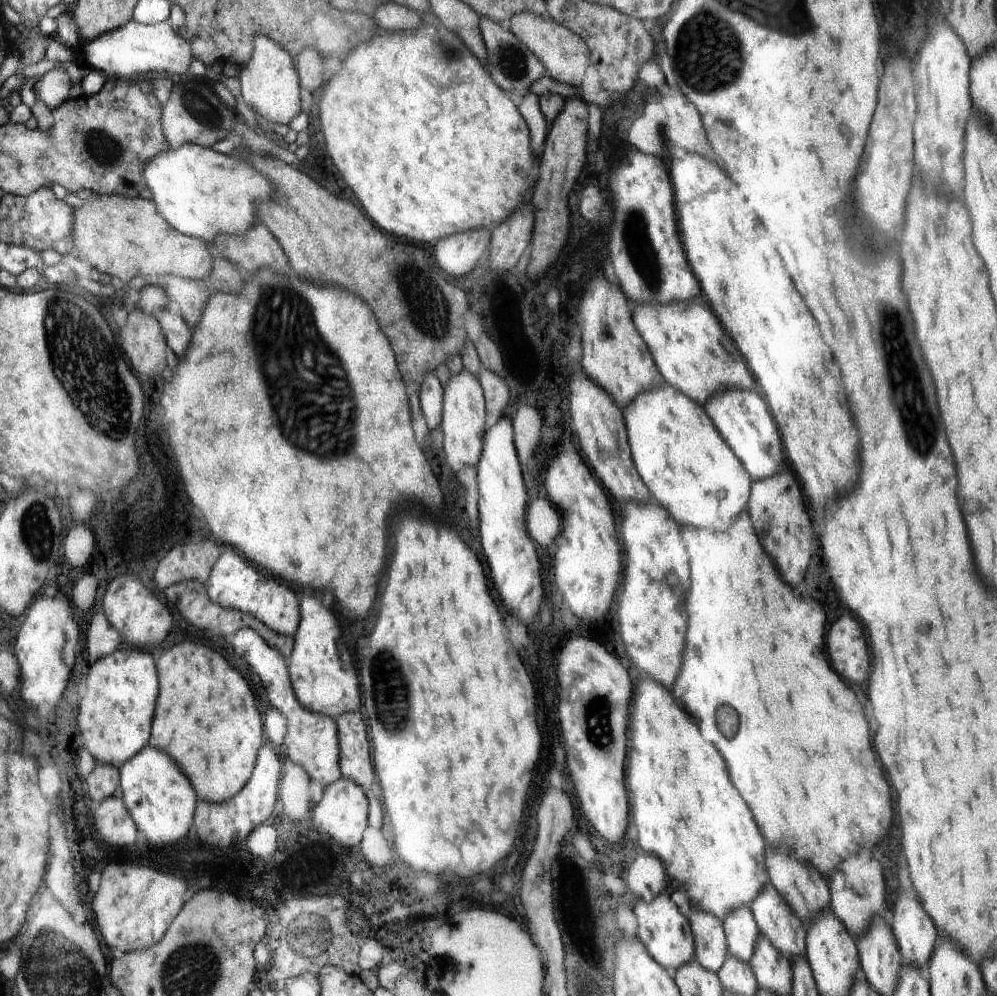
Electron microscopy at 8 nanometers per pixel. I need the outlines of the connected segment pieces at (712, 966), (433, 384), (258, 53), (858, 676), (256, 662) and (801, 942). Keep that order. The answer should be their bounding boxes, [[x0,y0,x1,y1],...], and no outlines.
[[688,906,729,973],[420,373,443,431],[240,34,301,125],[828,616,868,684],[232,628,341,788],[750,883,806,959]]

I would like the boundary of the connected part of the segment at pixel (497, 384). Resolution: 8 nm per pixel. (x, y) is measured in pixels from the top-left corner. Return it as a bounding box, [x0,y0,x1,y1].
[477,368,510,428]

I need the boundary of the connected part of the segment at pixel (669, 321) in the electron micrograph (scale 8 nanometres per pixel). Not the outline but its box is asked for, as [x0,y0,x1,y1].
[634,301,754,406]

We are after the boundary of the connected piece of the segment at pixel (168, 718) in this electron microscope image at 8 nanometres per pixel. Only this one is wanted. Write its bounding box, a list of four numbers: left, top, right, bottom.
[150,642,262,803]

